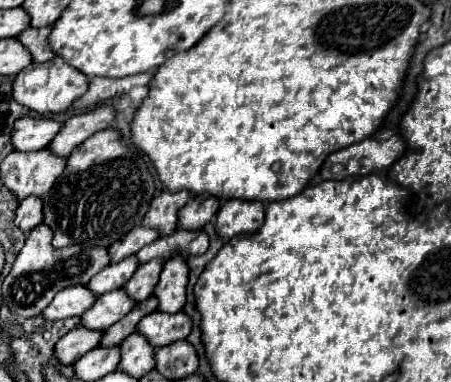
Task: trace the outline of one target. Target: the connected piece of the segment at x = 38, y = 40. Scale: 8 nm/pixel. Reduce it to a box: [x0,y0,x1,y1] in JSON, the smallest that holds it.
[17,26,55,62]

